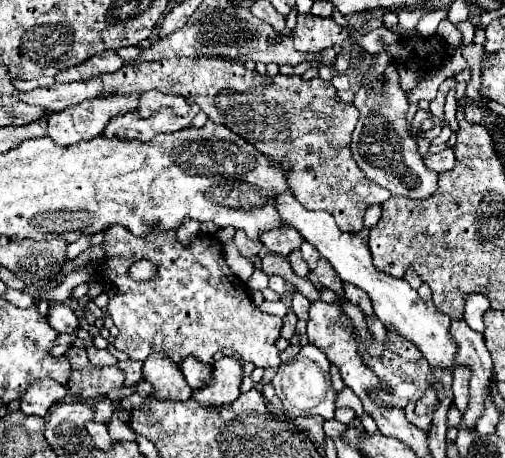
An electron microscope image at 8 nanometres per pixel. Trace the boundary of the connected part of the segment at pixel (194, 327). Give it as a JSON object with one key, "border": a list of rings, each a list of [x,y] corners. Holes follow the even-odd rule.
{"border":[[[109,225],[101,247],[105,251],[105,257],[103,257],[103,263],[99,263],[99,267],[97,267],[97,273],[99,273],[97,277],[103,283],[109,283],[117,291],[115,297],[111,299],[111,303],[107,305],[111,319],[113,319],[115,327],[119,329],[119,335],[115,337],[113,345],[119,351],[127,353],[129,359],[145,361],[151,353],[163,351],[177,365],[189,355],[193,355],[195,359],[199,359],[203,363],[209,363],[219,351],[233,349],[241,355],[243,361],[255,363],[255,367],[267,369],[267,367],[281,365],[279,349],[275,347],[275,341],[279,337],[283,323],[279,317],[261,313],[253,305],[249,287],[243,281],[237,281],[237,277],[233,277],[229,265],[225,265],[225,257],[221,253],[223,243],[217,239],[215,233],[199,231],[193,237],[193,245],[189,245],[189,249],[185,249],[185,245],[181,245],[177,241],[175,231],[149,233],[149,237],[137,237],[137,235],[129,233],[129,229],[123,229],[121,225]],[[137,259],[147,259],[157,267],[157,275],[151,281],[135,281],[129,275],[129,267]]]}

